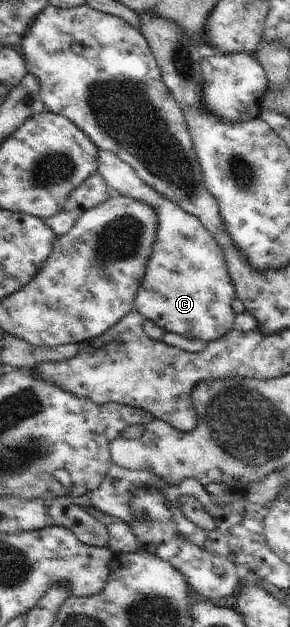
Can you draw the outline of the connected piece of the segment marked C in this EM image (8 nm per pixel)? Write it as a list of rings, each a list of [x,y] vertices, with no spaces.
[[[99,147],[96,160],[97,173],[104,177],[115,195],[125,194],[146,201],[158,215],[156,240],[133,300],[134,309],[165,332],[173,332],[190,340],[209,343],[223,337],[234,327],[236,313],[231,303],[236,298],[236,291],[220,245],[198,217],[159,195],[115,152]]]

